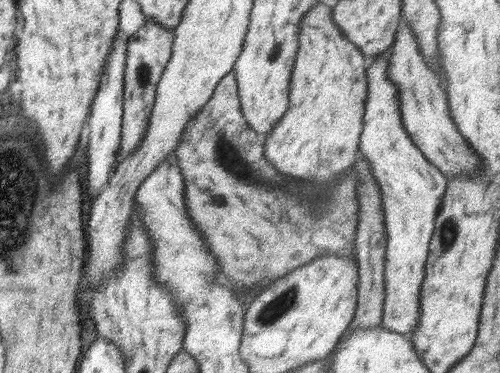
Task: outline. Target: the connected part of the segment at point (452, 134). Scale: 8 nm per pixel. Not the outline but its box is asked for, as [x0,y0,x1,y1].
[386,25,482,177]

